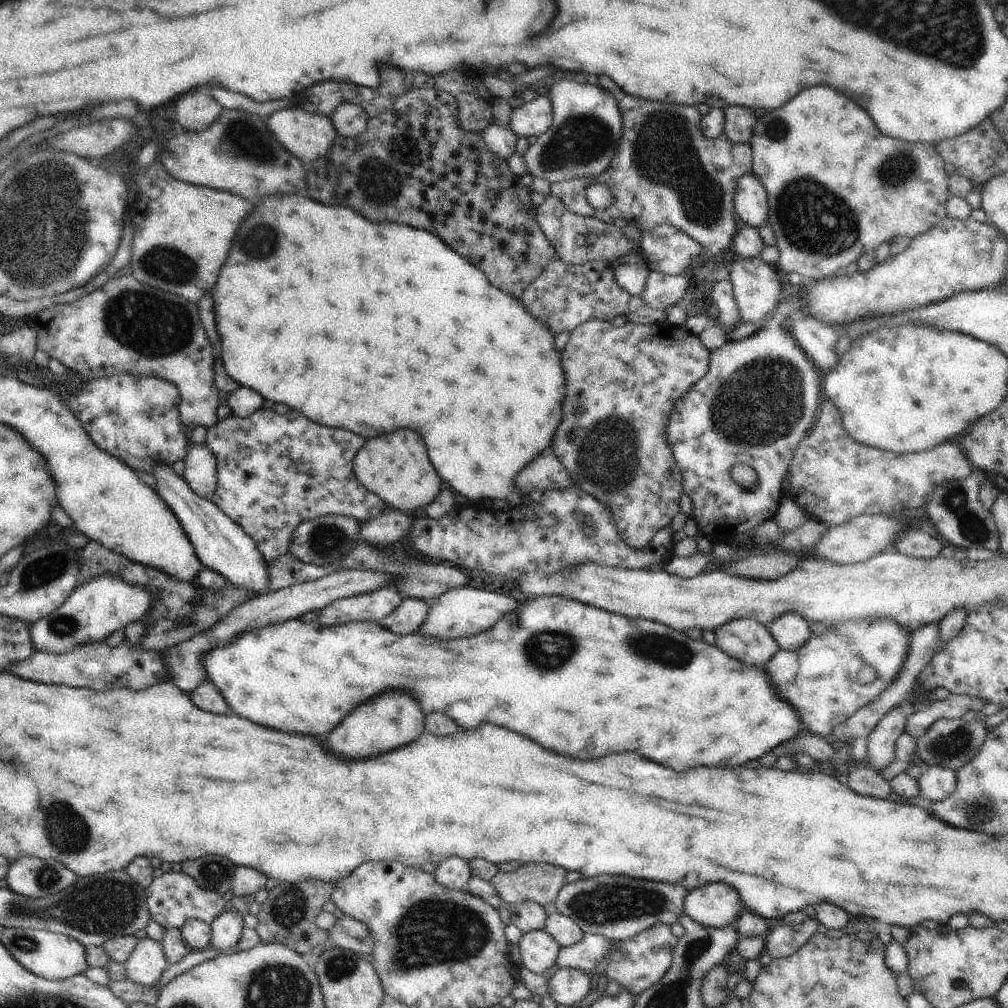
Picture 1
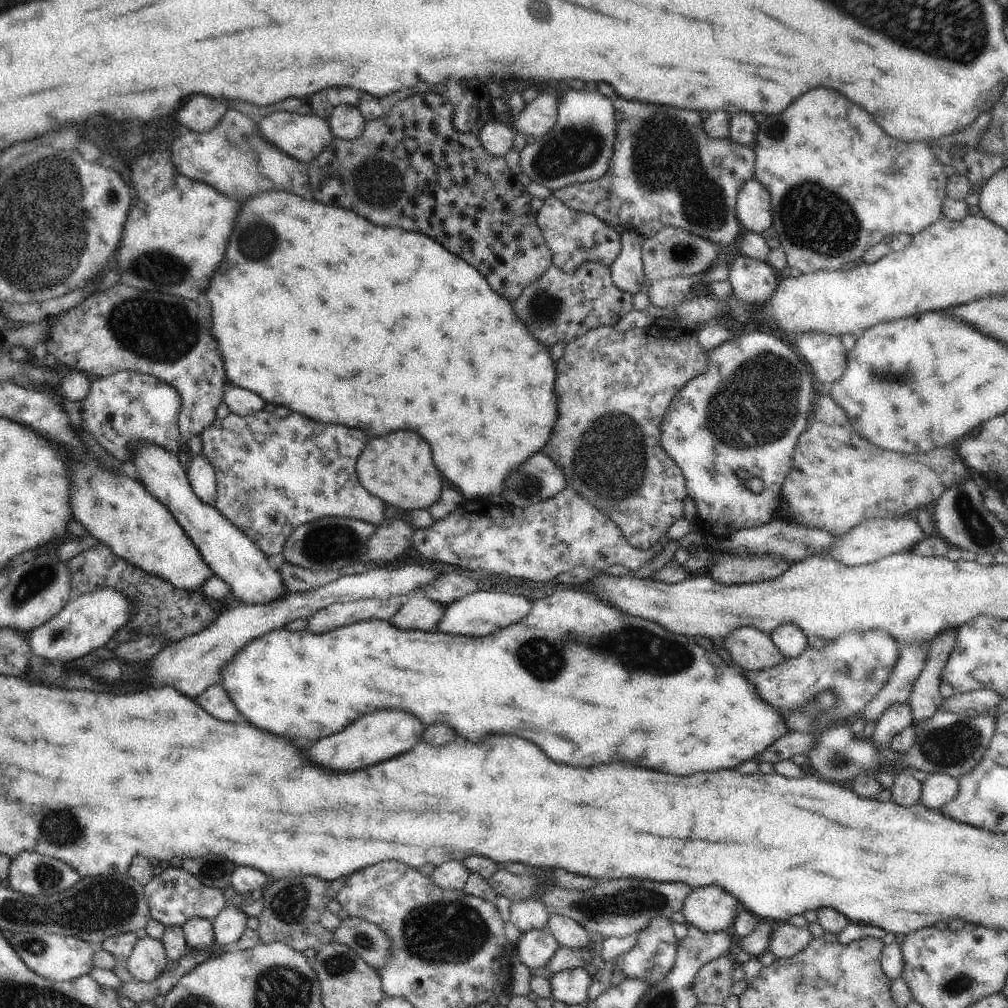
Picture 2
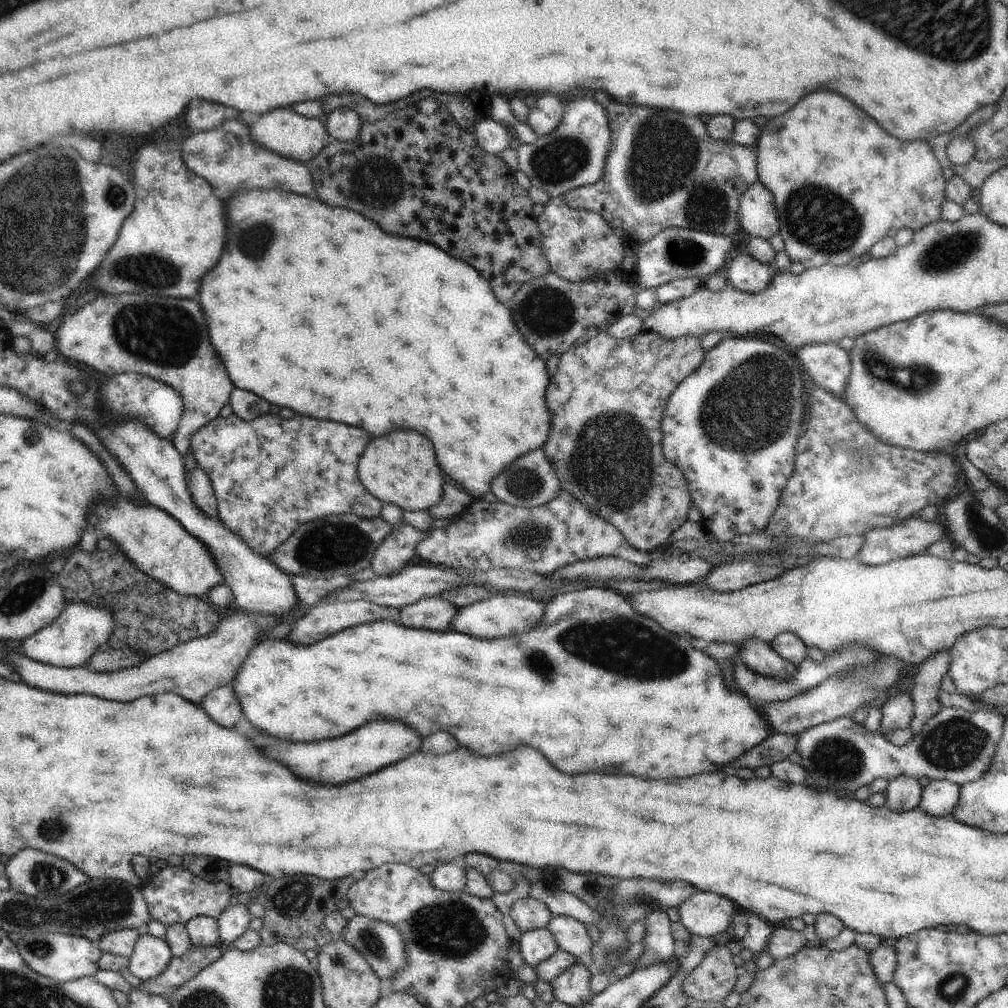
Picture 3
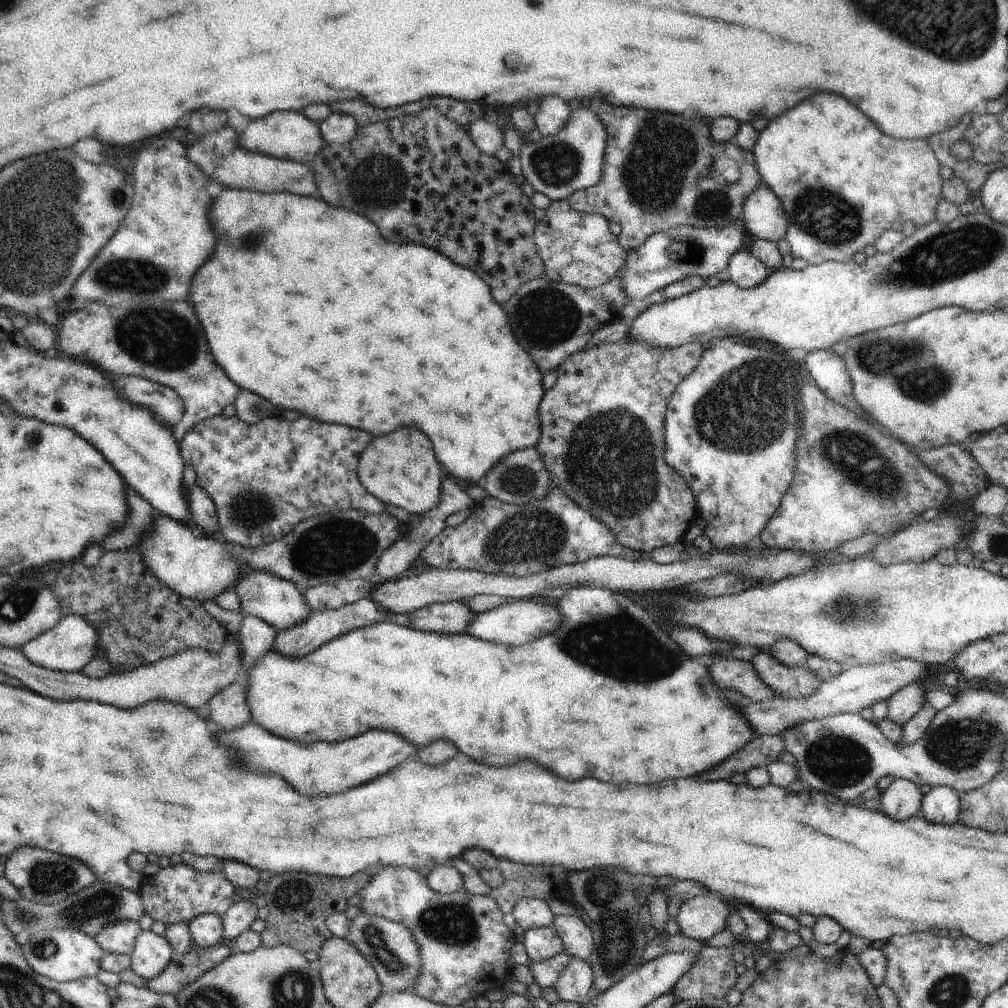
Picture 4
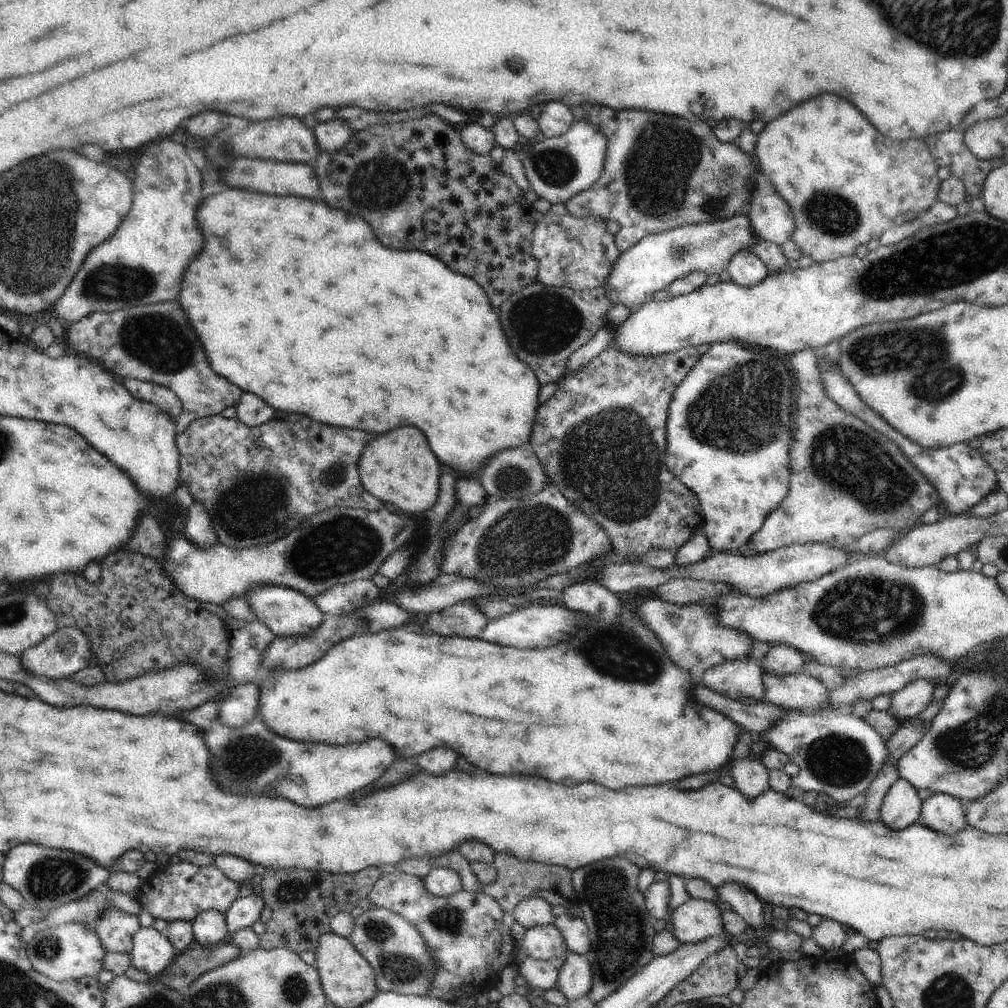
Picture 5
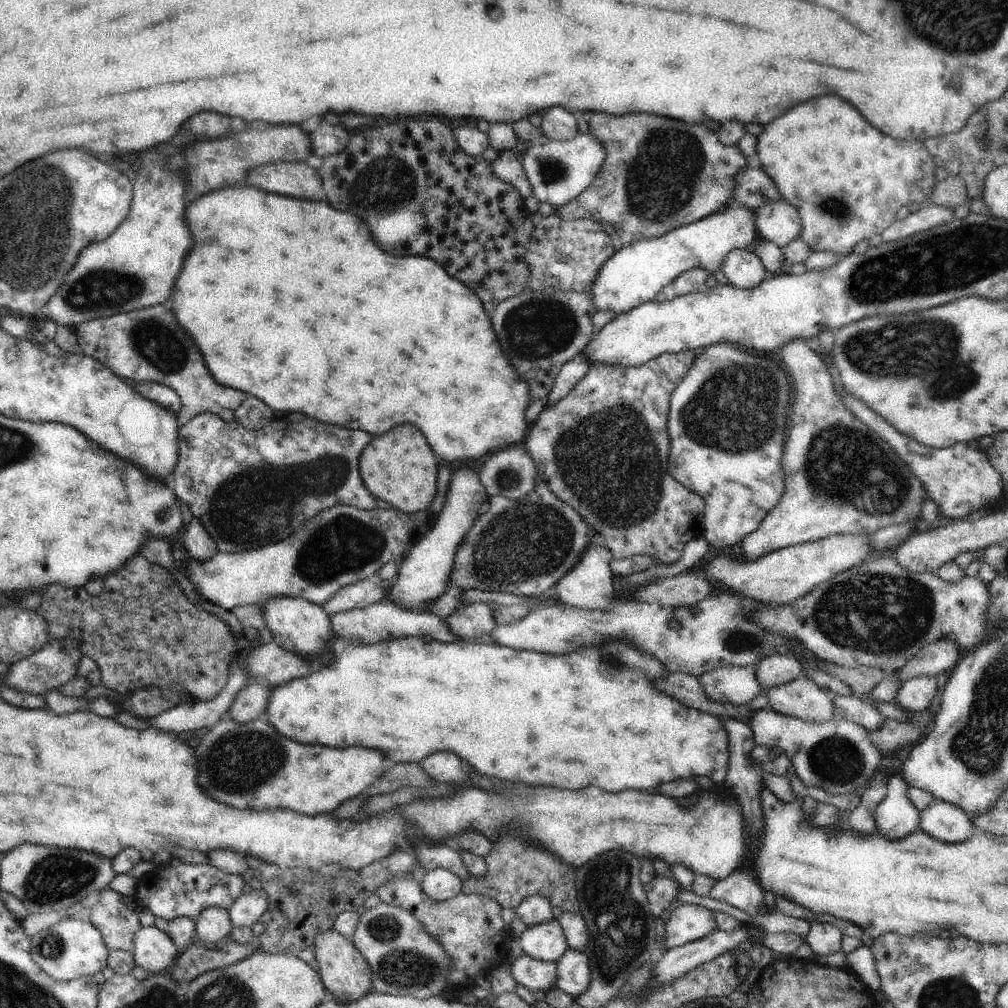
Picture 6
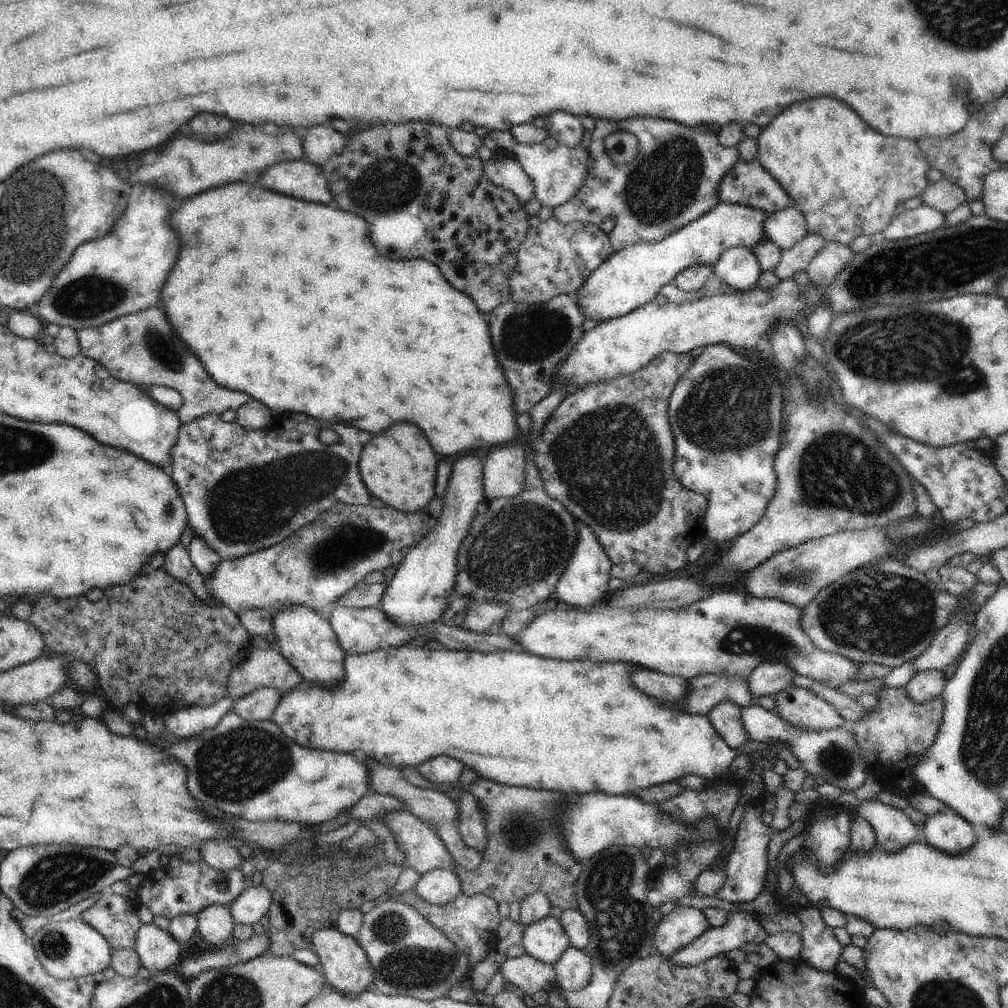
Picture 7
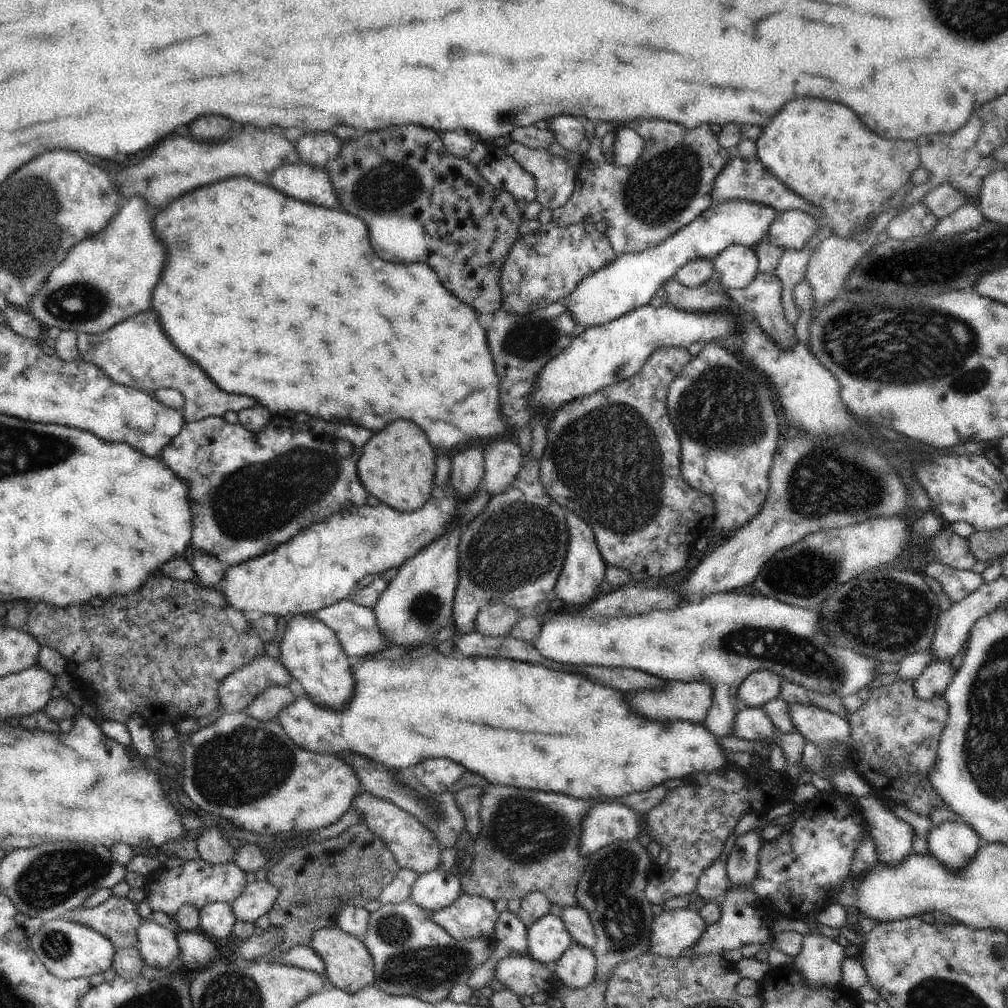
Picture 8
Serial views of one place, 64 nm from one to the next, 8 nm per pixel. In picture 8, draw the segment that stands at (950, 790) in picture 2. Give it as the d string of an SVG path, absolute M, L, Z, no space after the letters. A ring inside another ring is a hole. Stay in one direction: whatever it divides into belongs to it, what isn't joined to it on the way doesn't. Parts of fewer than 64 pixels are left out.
M948 820L940 826L933 826L927 834L930 852L942 860L948 870L960 870L978 850L978 834L964 822Z

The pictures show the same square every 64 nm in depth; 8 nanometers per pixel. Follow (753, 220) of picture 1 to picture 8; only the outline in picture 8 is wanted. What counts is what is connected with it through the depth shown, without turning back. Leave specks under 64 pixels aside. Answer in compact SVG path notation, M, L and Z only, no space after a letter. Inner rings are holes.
M791 210L778 213L766 237L772 246L778 246L783 250L802 250L806 242L822 228L824 226L817 222L816 217L801 210Z

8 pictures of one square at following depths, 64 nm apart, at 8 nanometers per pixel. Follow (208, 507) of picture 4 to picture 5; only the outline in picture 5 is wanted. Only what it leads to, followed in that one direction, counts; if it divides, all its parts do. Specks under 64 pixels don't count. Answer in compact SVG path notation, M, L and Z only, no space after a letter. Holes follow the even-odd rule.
M193 502L190 506L184 532L184 538L200 548L216 546L218 541L214 530L212 530L212 520L200 502Z

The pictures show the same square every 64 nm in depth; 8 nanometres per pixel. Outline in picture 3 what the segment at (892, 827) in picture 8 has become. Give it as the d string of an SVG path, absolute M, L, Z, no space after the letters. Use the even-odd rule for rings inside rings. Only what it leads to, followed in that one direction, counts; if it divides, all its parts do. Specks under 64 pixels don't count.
M899 776L889 781L888 788L884 791L884 806L894 814L912 812L919 806L921 800L920 783L914 778Z

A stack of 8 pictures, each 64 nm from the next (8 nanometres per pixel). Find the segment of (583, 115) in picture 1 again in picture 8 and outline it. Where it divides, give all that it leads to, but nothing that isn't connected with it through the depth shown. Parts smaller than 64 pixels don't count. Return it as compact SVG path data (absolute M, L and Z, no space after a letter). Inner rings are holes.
M512 140L502 146L506 156L514 158L526 172L534 174L537 184L536 200L544 208L556 210L564 206L576 190L578 173L564 156L554 156L547 150L532 150Z

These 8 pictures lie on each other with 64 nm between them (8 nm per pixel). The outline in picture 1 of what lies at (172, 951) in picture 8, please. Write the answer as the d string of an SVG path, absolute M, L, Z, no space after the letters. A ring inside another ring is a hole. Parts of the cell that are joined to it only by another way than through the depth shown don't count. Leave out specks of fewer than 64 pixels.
M149 937L137 941L136 948L125 962L127 978L144 986L155 985L167 967L163 946Z

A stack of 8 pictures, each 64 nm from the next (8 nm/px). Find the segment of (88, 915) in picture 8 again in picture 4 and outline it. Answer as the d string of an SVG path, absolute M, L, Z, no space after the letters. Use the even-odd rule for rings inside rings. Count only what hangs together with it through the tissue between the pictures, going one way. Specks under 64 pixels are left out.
M124 920L102 926L95 938L106 953L131 955L141 930L136 920Z

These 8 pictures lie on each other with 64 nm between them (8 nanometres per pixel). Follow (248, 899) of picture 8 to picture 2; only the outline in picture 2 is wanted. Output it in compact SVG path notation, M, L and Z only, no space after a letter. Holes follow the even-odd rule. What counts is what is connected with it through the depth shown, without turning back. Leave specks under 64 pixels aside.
M240 906L226 907L214 921L215 947L228 948L229 945L238 942L238 939L246 930L248 915Z

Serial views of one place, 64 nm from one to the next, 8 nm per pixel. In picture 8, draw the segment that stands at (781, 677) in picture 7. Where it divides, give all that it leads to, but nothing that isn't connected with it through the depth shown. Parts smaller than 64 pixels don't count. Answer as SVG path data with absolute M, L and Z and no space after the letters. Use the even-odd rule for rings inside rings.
M770 670L753 672L739 685L737 702L741 708L762 708L778 697L780 686L783 686L782 678L772 674Z

